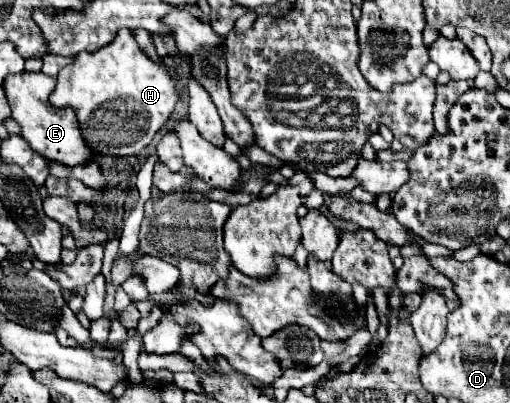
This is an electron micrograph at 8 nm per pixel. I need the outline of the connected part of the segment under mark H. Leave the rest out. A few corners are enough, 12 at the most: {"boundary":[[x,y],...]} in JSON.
{"boundary":[[128,29],[58,73],[94,161],[140,153],[176,89]]}

